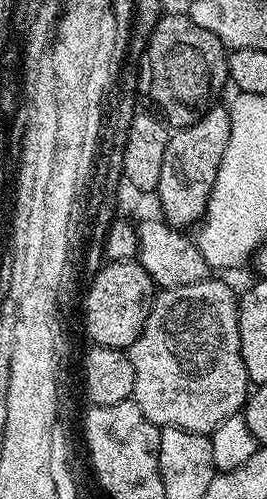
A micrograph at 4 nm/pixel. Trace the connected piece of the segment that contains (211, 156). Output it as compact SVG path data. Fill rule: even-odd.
M227 106L211 107L195 123L173 130L168 136L166 153L162 157L162 177L158 177L154 195L160 198L159 214L172 227L188 229L191 223L196 225L203 220L226 145L230 141L231 110Z

